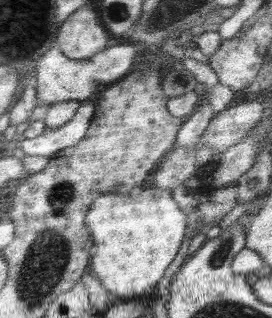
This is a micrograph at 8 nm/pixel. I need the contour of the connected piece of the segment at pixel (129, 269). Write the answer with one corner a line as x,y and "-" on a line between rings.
150,187
126,195
104,194
88,215
88,227
96,235
98,249
92,257
93,274
120,301
146,295
162,279
186,237
186,214
180,211
170,190

